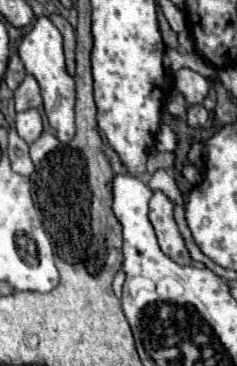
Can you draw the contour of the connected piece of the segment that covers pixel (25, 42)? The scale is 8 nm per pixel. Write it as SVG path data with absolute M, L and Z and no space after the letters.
M48 16L36 18L32 30L22 38L18 46L18 54L26 66L26 72L36 78L36 82L42 88L44 98L44 112L48 118L48 124L56 130L56 138L62 144L68 144L74 134L74 98L76 98L76 80L68 74L66 62L64 62L64 48L62 48L62 36L60 30L50 22Z

